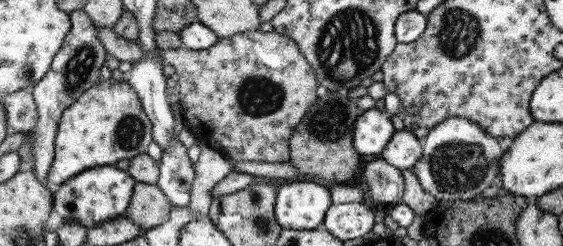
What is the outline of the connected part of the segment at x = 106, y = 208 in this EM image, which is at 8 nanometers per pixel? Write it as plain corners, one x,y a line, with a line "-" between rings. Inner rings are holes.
115,166
95,167
57,187
55,209
63,220
78,221
91,229
114,217
124,216
131,204
135,184
135,180
127,172

